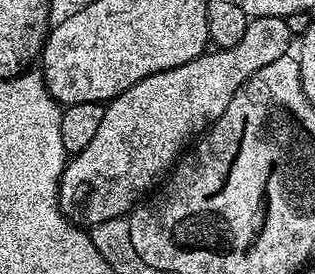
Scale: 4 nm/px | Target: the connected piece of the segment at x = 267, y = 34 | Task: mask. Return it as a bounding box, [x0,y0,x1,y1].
[58,18,291,227]

